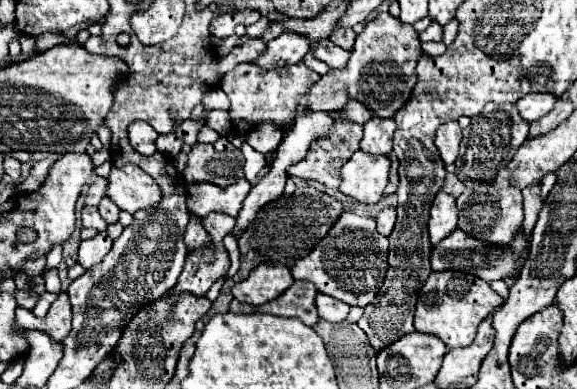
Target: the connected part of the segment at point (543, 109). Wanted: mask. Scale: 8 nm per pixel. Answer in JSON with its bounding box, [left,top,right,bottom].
[516,93,556,123]

